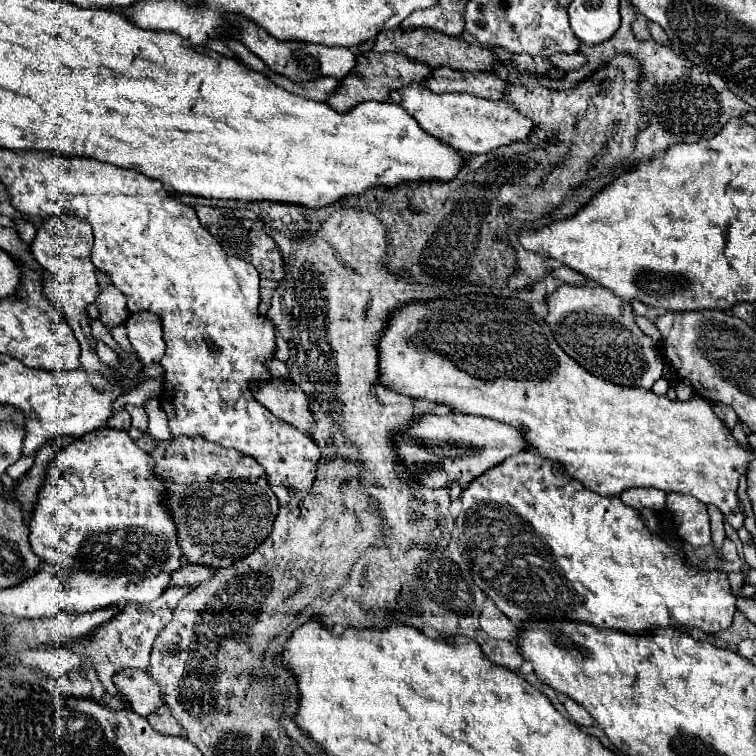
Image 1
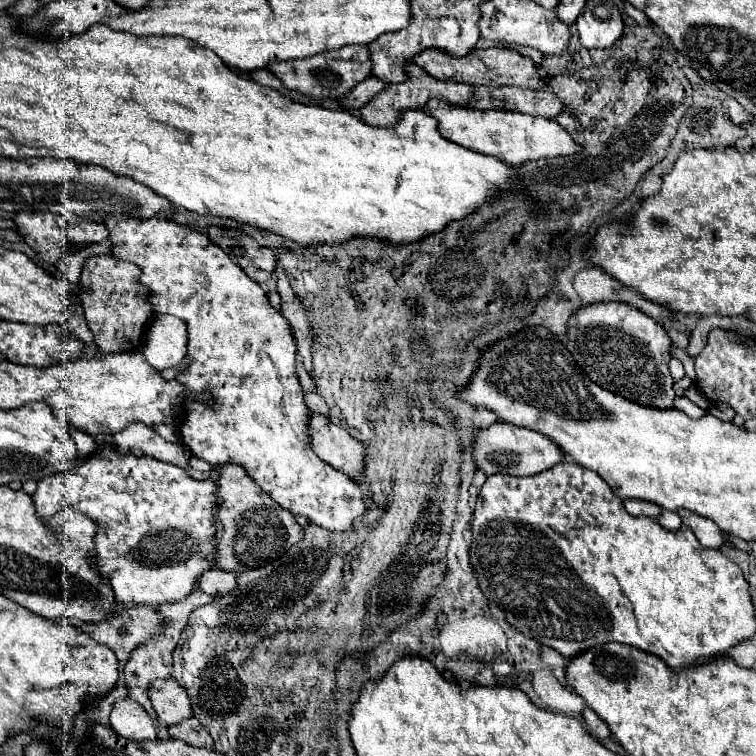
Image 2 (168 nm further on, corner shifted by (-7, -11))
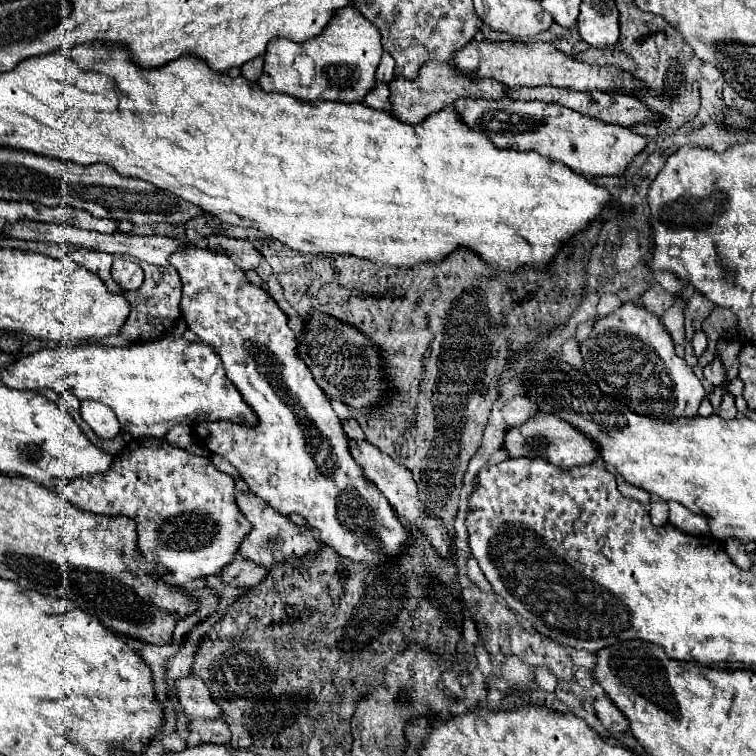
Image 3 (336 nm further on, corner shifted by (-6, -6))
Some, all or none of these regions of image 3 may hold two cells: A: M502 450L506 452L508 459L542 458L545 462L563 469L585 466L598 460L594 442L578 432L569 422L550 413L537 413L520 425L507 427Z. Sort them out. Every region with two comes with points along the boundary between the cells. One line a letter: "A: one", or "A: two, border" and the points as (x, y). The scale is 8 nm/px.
A: one

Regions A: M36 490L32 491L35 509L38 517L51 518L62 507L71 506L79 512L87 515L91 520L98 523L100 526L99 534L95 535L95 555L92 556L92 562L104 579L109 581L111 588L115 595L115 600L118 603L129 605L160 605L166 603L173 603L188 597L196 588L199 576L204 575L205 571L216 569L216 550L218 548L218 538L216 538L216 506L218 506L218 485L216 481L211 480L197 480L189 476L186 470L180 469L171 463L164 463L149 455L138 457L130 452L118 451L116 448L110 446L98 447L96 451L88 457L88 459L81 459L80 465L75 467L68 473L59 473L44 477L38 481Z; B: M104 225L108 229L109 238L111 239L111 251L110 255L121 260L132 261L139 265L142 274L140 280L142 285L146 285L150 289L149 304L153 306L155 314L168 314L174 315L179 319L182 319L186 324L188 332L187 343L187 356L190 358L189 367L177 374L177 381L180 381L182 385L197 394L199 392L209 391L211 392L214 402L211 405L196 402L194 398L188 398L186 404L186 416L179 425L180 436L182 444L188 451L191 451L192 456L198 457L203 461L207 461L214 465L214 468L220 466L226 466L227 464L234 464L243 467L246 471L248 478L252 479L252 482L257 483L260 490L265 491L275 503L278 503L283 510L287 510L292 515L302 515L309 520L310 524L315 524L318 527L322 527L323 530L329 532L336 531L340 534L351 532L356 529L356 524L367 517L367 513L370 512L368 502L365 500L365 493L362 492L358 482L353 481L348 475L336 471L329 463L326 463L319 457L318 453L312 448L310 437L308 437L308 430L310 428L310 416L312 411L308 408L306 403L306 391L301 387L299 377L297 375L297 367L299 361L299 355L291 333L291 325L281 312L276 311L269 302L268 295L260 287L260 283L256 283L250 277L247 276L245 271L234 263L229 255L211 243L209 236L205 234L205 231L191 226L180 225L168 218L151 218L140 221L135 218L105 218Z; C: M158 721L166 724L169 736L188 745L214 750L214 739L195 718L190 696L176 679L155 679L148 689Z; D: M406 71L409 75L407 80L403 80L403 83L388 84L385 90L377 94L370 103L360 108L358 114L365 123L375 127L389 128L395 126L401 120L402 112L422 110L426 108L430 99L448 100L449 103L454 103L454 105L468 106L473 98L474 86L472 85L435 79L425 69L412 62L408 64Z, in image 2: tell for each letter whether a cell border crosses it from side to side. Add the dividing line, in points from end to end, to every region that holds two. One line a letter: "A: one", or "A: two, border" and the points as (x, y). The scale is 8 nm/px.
A: one
B: one
C: two, border (194, 716), (185, 718), (175, 724), (170, 724), (167, 727)
D: one

